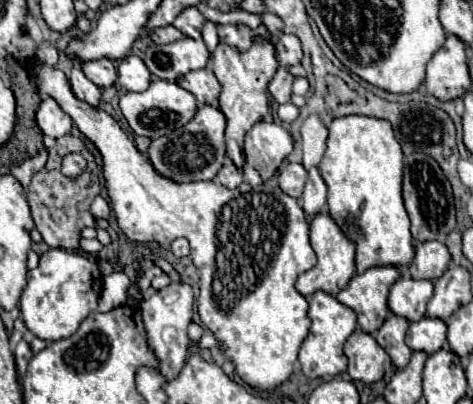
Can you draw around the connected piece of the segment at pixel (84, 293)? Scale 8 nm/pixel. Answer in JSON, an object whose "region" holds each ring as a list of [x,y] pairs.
{"region":[[[51,248],[41,254],[39,266],[27,272],[27,286],[19,302],[23,322],[37,338],[45,342],[69,338],[73,332],[77,332],[79,324],[97,310],[101,288],[103,276],[95,260],[61,248]]]}

